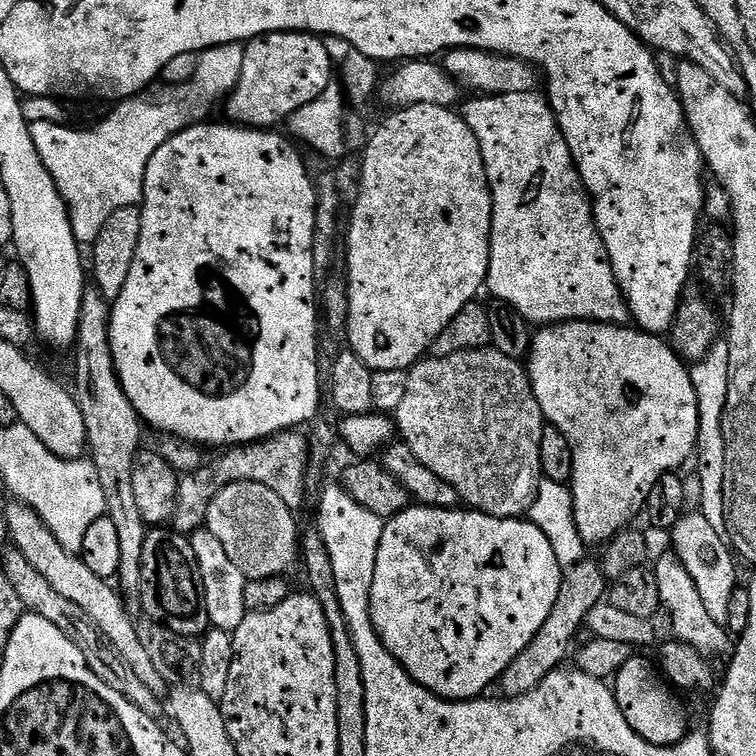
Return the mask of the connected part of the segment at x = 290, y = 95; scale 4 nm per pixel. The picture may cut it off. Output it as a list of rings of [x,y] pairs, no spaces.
[[[271,32],[265,36],[256,36],[244,44],[242,74],[236,83],[236,89],[226,97],[228,104],[227,119],[237,126],[246,128],[275,129],[283,125],[288,117],[302,110],[314,98],[334,82],[334,65],[321,37],[310,32]]]

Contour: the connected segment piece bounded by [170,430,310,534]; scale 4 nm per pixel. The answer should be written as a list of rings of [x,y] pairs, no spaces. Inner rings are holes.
[[[289,430],[287,432],[277,432],[275,436],[270,436],[266,440],[257,440],[255,444],[246,444],[243,446],[232,446],[227,449],[216,461],[205,463],[194,472],[180,476],[180,485],[178,486],[178,498],[176,499],[176,509],[172,515],[170,524],[175,531],[181,534],[191,534],[201,531],[208,522],[208,507],[215,496],[222,491],[228,484],[240,482],[258,482],[262,486],[270,486],[282,502],[293,510],[299,510],[304,504],[304,491],[308,488],[308,452],[310,456],[310,440],[307,435],[303,436],[303,431]]]

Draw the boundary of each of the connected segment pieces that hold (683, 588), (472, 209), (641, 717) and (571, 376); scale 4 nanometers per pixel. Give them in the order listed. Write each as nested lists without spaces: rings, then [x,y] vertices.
[[[665,550],[657,558],[656,564],[654,560],[654,571],[658,578],[660,607],[665,613],[668,611],[668,620],[672,623],[671,635],[684,644],[694,646],[694,650],[698,650],[703,656],[727,657],[734,647],[733,637],[725,625],[714,622],[714,618],[710,618],[706,605],[702,603],[702,594],[698,594],[698,586],[694,586],[694,578],[690,578],[690,570],[682,566],[676,553]]]
[[[410,105],[393,111],[376,128],[376,133],[367,137],[362,149],[360,196],[352,207],[350,217],[352,225],[348,228],[348,290],[349,314],[346,337],[347,347],[366,362],[373,372],[382,370],[407,370],[413,364],[420,363],[429,355],[432,344],[450,326],[450,321],[468,304],[477,299],[476,296],[485,287],[490,266],[490,234],[492,233],[492,192],[488,188],[486,166],[482,162],[482,150],[478,146],[478,138],[474,138],[474,130],[465,122],[463,115],[451,107],[436,105]]]
[[[633,654],[626,662],[626,666],[622,666],[618,674],[619,680],[620,685],[615,685],[614,688],[616,701],[622,710],[622,718],[630,722],[630,730],[634,730],[634,734],[646,738],[646,742],[654,746],[674,746],[684,740],[690,731],[688,712],[679,700],[681,697],[677,689],[664,679],[653,661],[651,664],[644,654]]]
[[[563,320],[560,324],[549,324],[541,327],[532,337],[532,351],[526,357],[528,377],[534,390],[534,398],[538,398],[538,406],[542,406],[545,421],[551,427],[562,430],[570,442],[570,450],[574,454],[574,474],[570,481],[570,491],[574,502],[575,522],[579,534],[585,545],[607,545],[613,536],[624,531],[633,523],[636,515],[645,511],[650,490],[654,490],[654,482],[658,478],[675,473],[684,463],[693,459],[698,438],[698,422],[700,421],[700,407],[698,394],[694,390],[692,373],[689,365],[676,355],[671,343],[659,335],[642,332],[635,326],[622,324],[600,324],[597,320]]]

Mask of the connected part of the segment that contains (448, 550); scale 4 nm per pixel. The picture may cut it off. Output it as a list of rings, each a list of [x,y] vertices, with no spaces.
[[[410,506],[404,512],[399,512],[384,525],[382,542],[378,546],[378,562],[374,566],[374,586],[370,590],[370,614],[380,635],[380,641],[394,654],[394,658],[406,670],[406,674],[416,684],[426,686],[435,696],[444,700],[475,700],[483,697],[488,687],[495,685],[500,675],[530,646],[534,634],[542,630],[542,622],[550,618],[550,610],[554,610],[554,602],[558,602],[558,590],[562,586],[565,569],[560,568],[558,550],[550,546],[550,538],[538,530],[532,521],[527,518],[503,520],[497,516],[488,516],[484,512],[463,510],[456,508],[425,508],[423,506]]]

